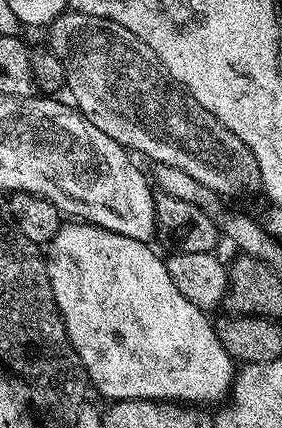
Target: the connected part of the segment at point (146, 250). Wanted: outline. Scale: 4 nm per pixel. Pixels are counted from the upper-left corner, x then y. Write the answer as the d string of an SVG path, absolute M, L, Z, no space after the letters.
M81 220L67 221L48 243L48 249L44 254L44 265L48 268L48 280L52 284L54 304L62 316L62 323L72 348L84 364L89 385L93 389L95 386L104 397L110 398L111 403L124 400L148 400L149 402L172 402L175 404L206 404L202 402L218 402L221 398L225 399L234 384L236 363L224 348L224 344L220 344L211 315L207 311L196 308L196 304L192 304L192 300L187 300L180 293L180 288L176 288L176 284L172 284L172 276L168 276L168 268L163 255L158 255L152 247L150 242L132 240L132 236L120 236L116 232Z

